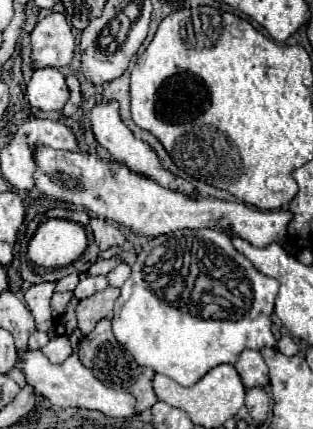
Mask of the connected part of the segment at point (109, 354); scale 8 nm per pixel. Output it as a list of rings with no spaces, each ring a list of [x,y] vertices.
[[[103,318],[97,322],[95,330],[87,336],[87,340],[81,342],[79,350],[79,360],[83,366],[87,366],[95,378],[99,378],[105,386],[109,388],[117,388],[117,390],[123,390],[123,392],[129,392],[135,396],[135,410],[137,412],[145,412],[149,410],[155,402],[157,402],[157,396],[151,388],[151,380],[153,380],[153,370],[151,368],[141,368],[133,358],[131,354],[115,340],[113,332],[111,332],[111,320]]]

